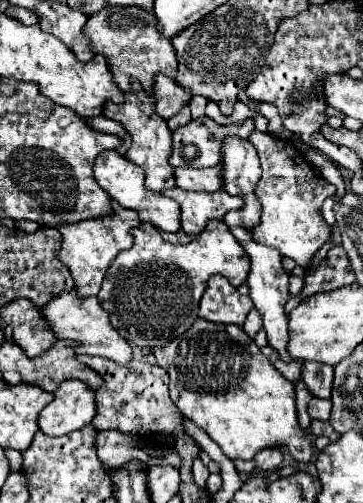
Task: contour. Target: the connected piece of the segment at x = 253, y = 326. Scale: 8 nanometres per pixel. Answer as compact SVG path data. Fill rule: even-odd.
M252 308L250 310L250 314L248 314L248 318L246 318L246 322L244 322L244 330L254 338L256 336L256 332L262 328L262 318L260 318L260 314L258 314L258 310L256 308Z

